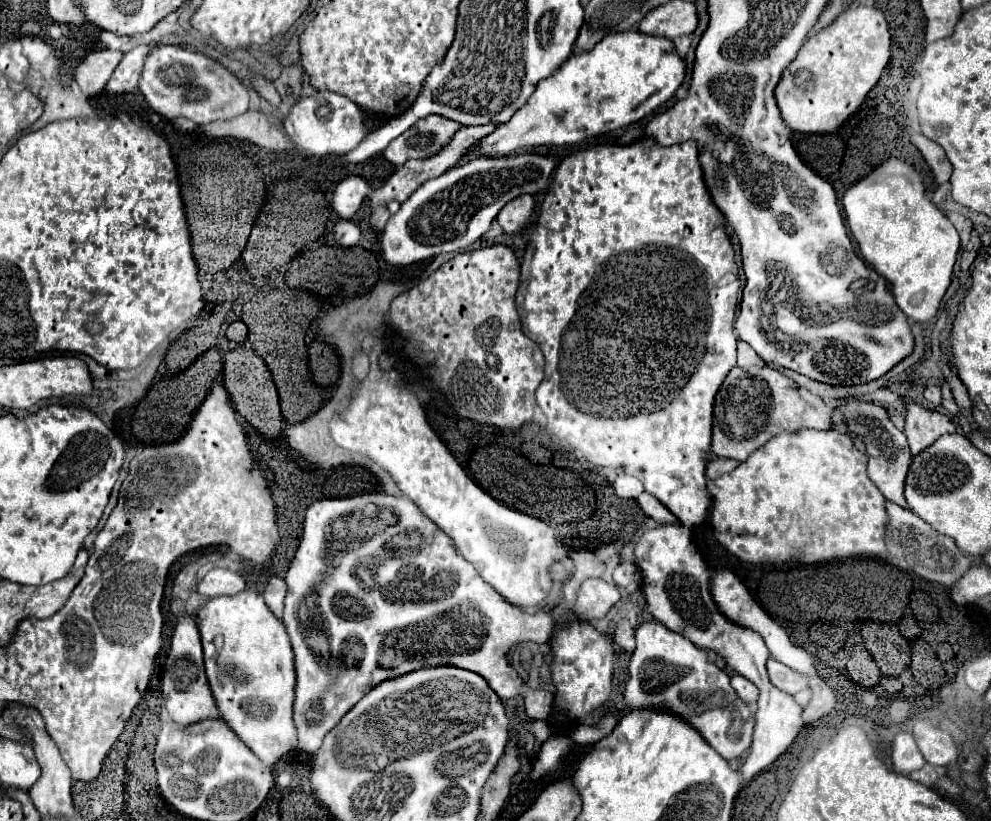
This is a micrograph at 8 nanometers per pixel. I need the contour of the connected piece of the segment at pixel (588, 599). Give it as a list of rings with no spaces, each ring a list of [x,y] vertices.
[[[586,579],[580,585],[578,601],[574,607],[574,613],[578,617],[584,617],[588,621],[600,619],[606,615],[606,611],[620,599],[618,587],[610,585],[602,579]]]

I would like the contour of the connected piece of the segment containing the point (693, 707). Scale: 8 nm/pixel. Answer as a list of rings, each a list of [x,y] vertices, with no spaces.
[[[654,619],[642,621],[636,629],[636,651],[628,669],[630,679],[624,693],[628,709],[662,705],[674,711],[692,723],[728,761],[740,757],[750,747],[754,717],[748,705],[742,703],[730,687],[728,673],[708,663],[706,653],[686,637],[666,629]]]

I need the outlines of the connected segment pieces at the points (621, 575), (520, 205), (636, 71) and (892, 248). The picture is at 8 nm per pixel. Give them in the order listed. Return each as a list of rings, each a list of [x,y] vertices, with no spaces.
[[[622,561],[614,569],[614,583],[618,587],[626,589],[628,593],[634,593],[640,587],[640,583],[642,583],[642,573],[640,573],[640,569],[632,561]]]
[[[520,195],[518,199],[514,199],[512,203],[508,203],[500,213],[498,213],[498,223],[500,227],[508,233],[514,235],[518,231],[522,231],[528,223],[530,217],[536,211],[536,201],[532,195]]]
[[[626,31],[626,33],[612,33],[606,35],[592,51],[570,55],[570,59],[556,71],[552,77],[538,83],[534,95],[530,101],[510,119],[510,123],[496,127],[494,133],[482,137],[468,153],[466,157],[478,159],[478,157],[508,157],[514,155],[518,149],[528,147],[570,147],[570,145],[582,145],[590,139],[598,139],[606,133],[618,131],[622,127],[628,127],[646,115],[650,115],[656,107],[666,103],[676,89],[682,85],[684,79],[684,61],[676,55],[674,43],[664,37],[650,37],[642,35],[638,31]]]
[[[890,157],[844,193],[842,207],[862,259],[888,281],[902,313],[916,323],[930,321],[952,281],[960,235],[926,197],[920,175],[902,159]]]

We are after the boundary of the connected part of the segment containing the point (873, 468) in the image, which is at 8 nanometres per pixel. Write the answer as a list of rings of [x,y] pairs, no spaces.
[[[846,397],[844,405],[838,407],[838,411],[844,417],[844,425],[852,437],[860,437],[866,445],[868,453],[868,477],[876,483],[876,487],[882,491],[882,495],[902,507],[906,505],[906,499],[902,495],[904,491],[904,479],[912,461],[912,453],[908,449],[906,435],[890,421],[888,411],[882,405],[874,405],[870,401],[858,401],[854,397]]]

